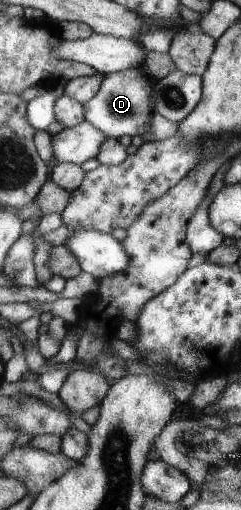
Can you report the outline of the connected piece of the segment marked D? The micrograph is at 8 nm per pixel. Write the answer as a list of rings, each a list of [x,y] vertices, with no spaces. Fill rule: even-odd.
[[[138,66],[129,67],[106,75],[100,91],[84,104],[86,120],[105,131],[109,137],[122,139],[128,136],[140,136],[150,122],[153,113],[151,98],[152,88]]]

